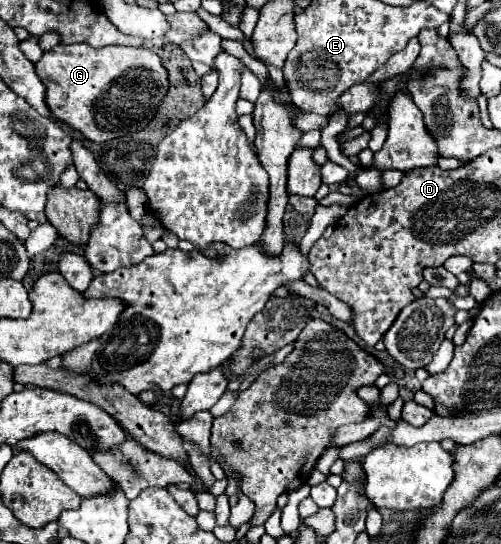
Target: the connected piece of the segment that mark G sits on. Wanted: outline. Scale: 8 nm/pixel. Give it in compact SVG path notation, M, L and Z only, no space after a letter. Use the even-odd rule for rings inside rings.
M85 43L57 45L49 53L43 53L43 57L35 63L35 71L45 85L45 103L49 105L51 115L95 143L141 131L151 121L151 117L155 117L157 105L167 93L167 73L161 65L161 59L153 51L141 47L109 45L105 49L93 49Z

